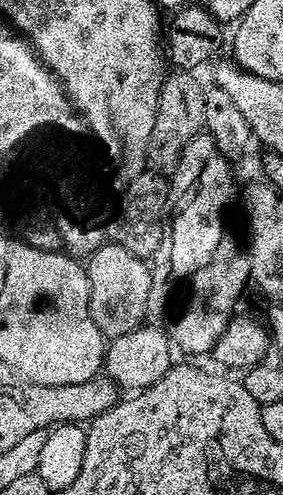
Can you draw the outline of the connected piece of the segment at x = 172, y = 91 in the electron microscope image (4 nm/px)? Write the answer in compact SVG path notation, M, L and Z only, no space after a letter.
M174 71L164 78L159 90L158 109L154 117L154 129L150 129L150 141L146 163L153 171L171 173L176 170L182 157L182 149L195 137L201 134L204 126L205 90L201 89L196 75L191 72Z

